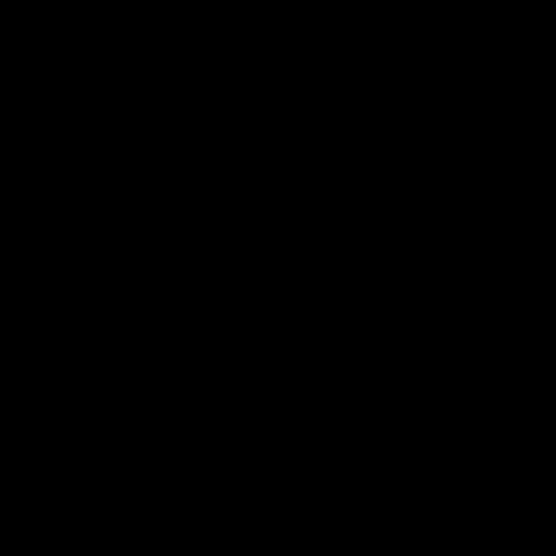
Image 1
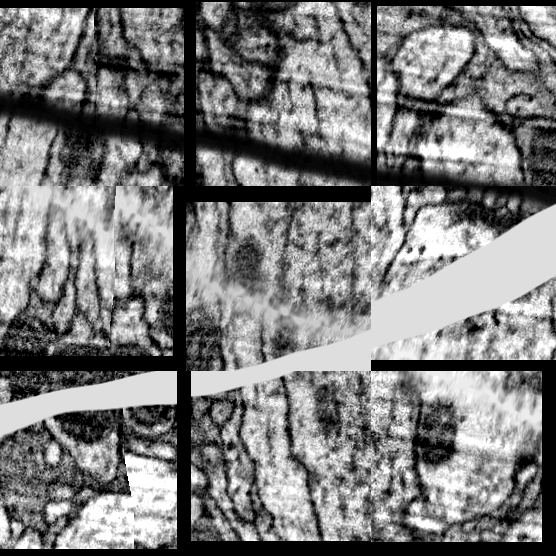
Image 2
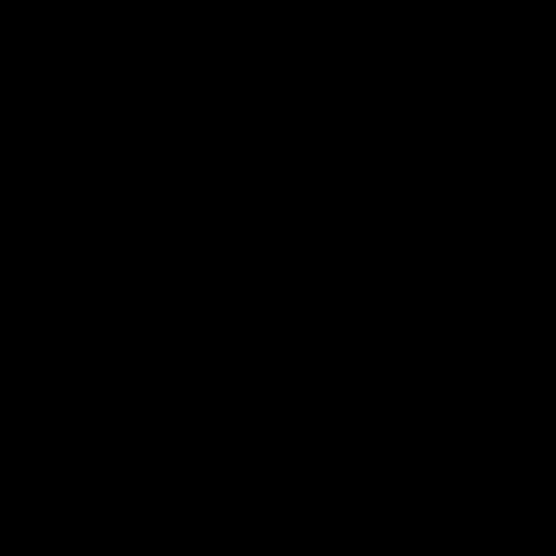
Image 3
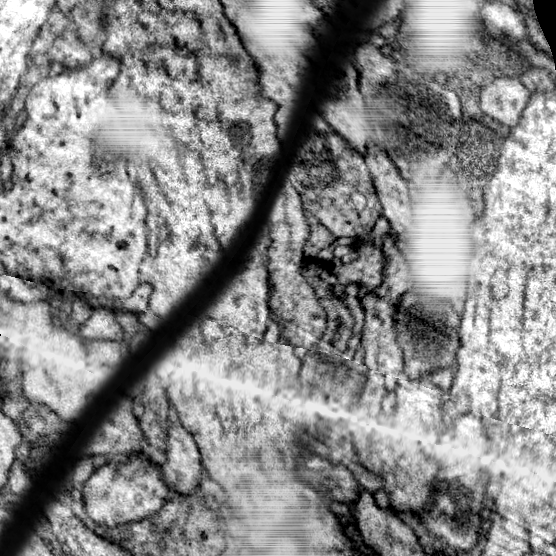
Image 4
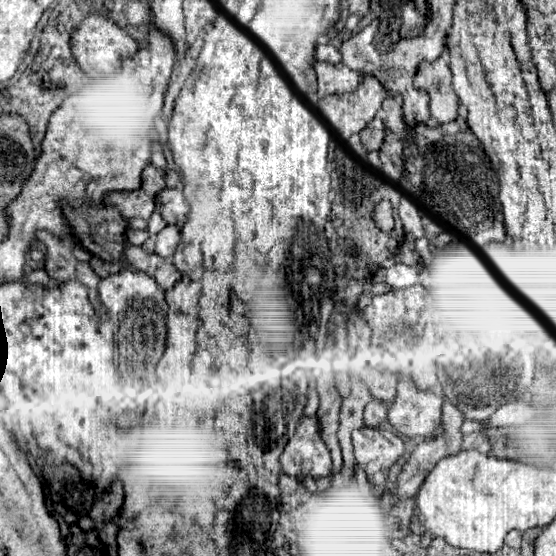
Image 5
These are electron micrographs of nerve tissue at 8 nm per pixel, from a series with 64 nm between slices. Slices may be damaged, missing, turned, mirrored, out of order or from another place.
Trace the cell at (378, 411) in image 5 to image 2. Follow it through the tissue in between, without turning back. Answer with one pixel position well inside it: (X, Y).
(221, 410)

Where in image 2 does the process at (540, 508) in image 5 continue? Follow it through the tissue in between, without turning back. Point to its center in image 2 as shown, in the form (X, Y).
(116, 536)

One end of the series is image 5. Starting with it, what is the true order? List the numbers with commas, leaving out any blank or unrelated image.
5, 4, 2

